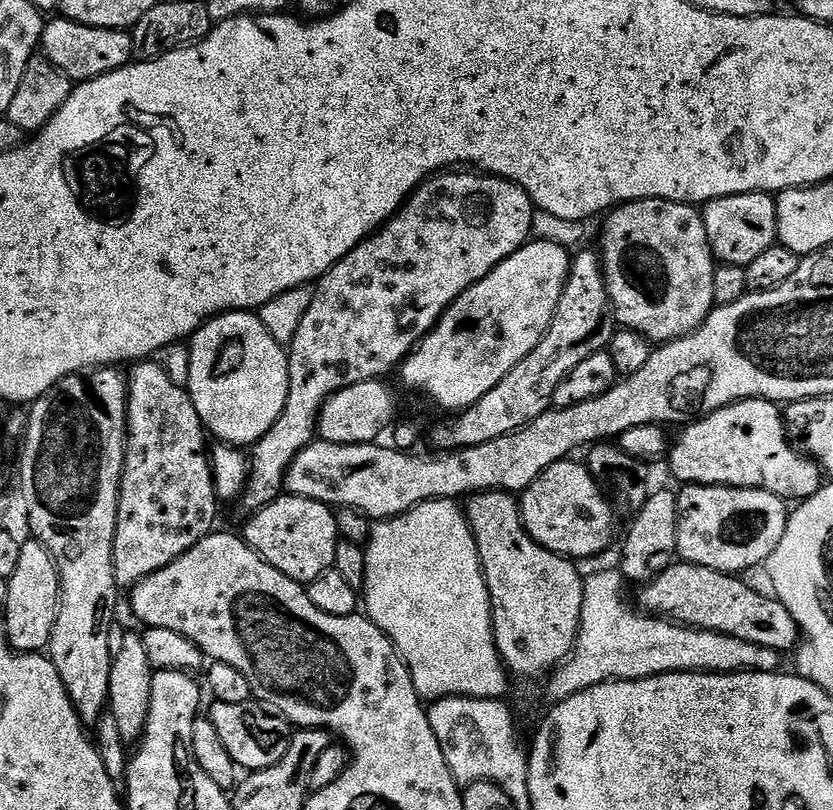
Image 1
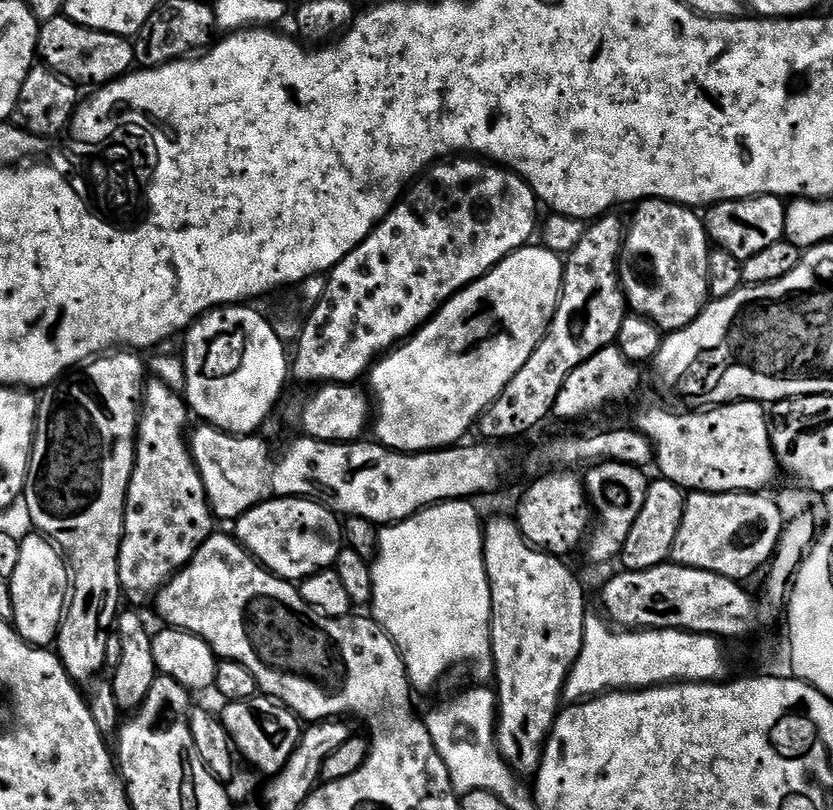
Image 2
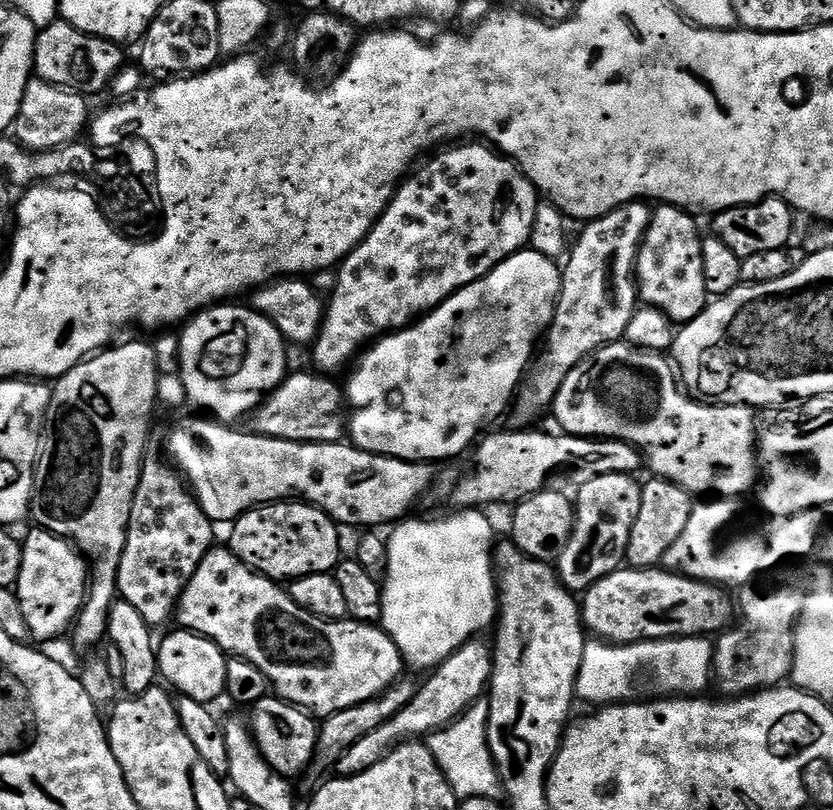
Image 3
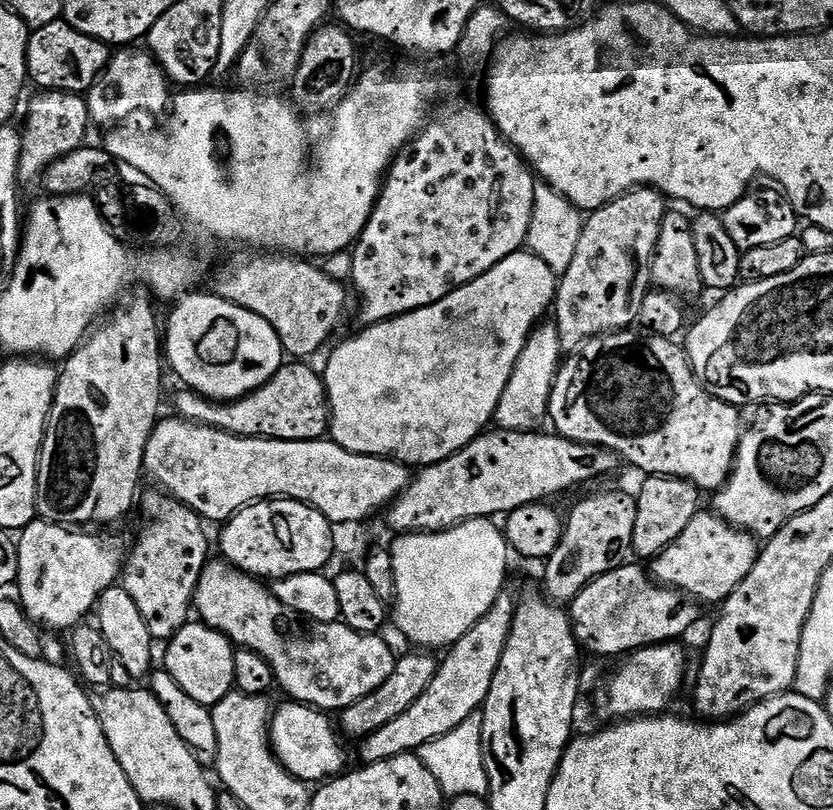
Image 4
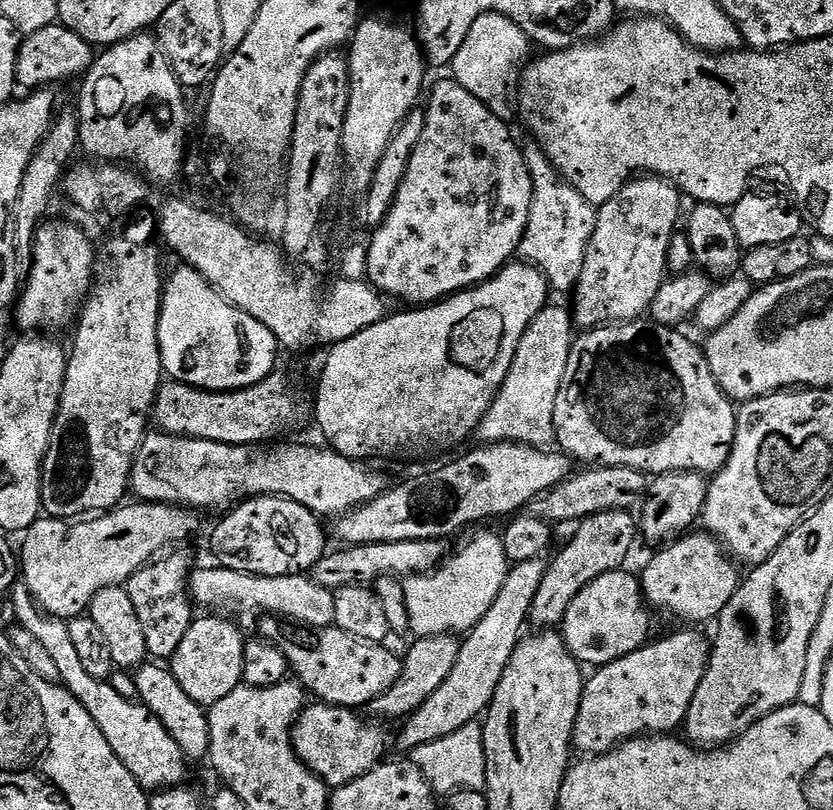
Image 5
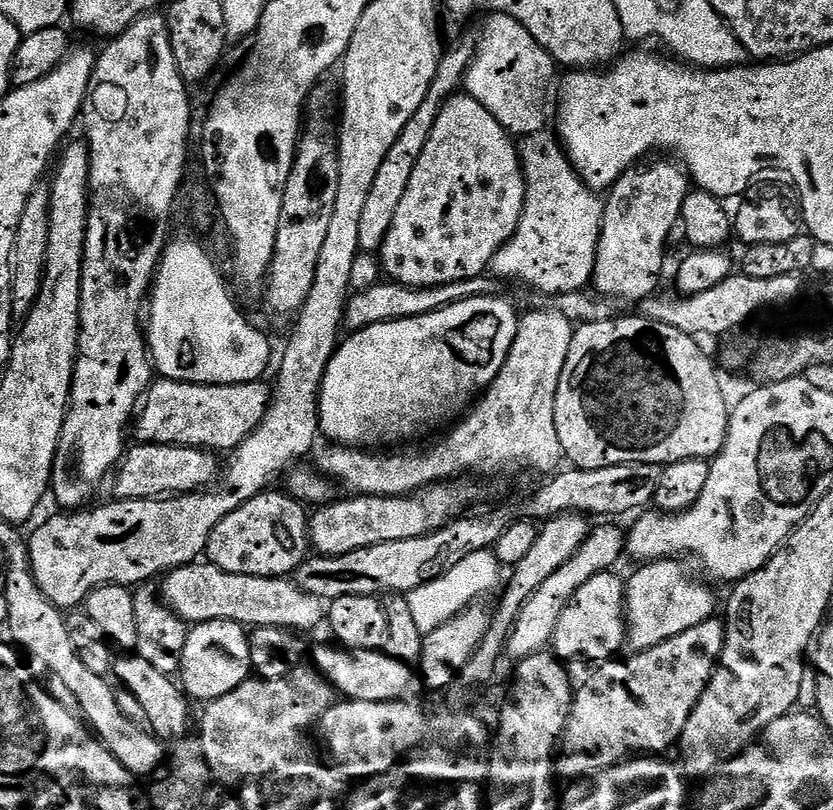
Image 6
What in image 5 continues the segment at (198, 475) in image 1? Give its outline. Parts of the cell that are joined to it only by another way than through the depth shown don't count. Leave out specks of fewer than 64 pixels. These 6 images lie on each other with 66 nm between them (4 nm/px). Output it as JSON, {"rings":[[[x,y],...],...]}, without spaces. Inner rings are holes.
{"rings":[[[172,554],[161,555],[145,568],[137,570],[126,585],[130,602],[138,613],[142,635],[146,638],[146,650],[156,662],[171,661],[194,619],[194,601],[190,595],[190,577],[194,571],[194,563],[188,556],[168,555]]]}

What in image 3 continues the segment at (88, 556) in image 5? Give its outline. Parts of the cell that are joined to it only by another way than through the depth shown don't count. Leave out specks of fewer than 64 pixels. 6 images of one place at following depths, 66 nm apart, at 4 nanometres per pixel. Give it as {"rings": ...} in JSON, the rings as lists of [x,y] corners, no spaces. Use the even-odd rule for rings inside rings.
{"rings":[[[36,526],[28,537],[23,537],[22,570],[14,591],[22,606],[26,626],[30,626],[32,640],[56,640],[71,629],[84,598],[88,595],[90,564],[75,544]]]}

